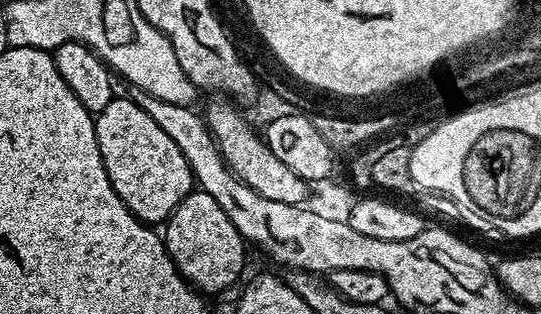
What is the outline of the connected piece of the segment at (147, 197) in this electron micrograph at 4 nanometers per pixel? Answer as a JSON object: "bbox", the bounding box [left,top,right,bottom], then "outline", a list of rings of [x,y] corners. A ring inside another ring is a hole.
{"bbox":[94,97,196,225],"outline":[[[115,97],[108,105],[104,105],[104,109],[97,112],[94,128],[100,157],[104,161],[104,169],[120,201],[124,201],[126,208],[143,223],[147,225],[165,224],[170,214],[176,209],[176,205],[180,205],[183,197],[196,187],[188,161],[184,153],[180,153],[176,141],[172,141],[172,137],[168,137],[168,133],[164,133],[164,129],[160,129],[160,125],[156,125],[156,121],[148,117],[148,113],[144,113],[144,109],[140,109],[140,105],[136,105],[128,97],[122,97],[122,99]]]}

